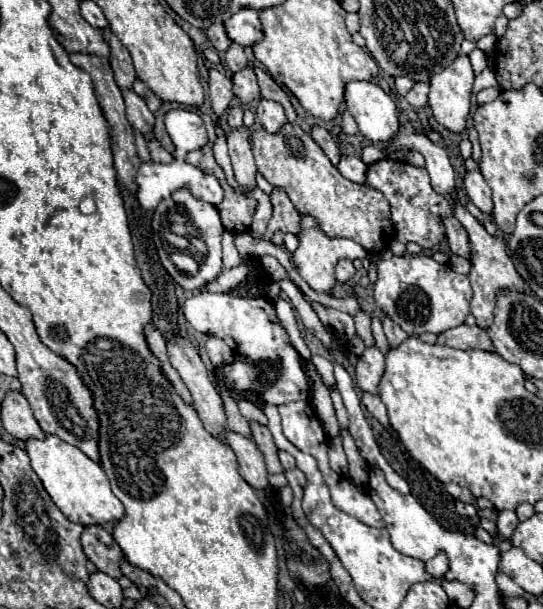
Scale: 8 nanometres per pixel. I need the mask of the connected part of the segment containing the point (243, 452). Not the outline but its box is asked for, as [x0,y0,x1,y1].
[226,433,268,489]

